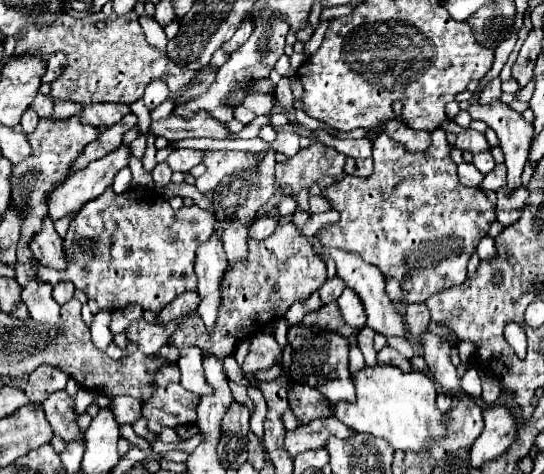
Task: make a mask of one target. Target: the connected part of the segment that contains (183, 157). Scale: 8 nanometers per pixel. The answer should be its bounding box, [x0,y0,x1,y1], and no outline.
[168,148,206,172]

